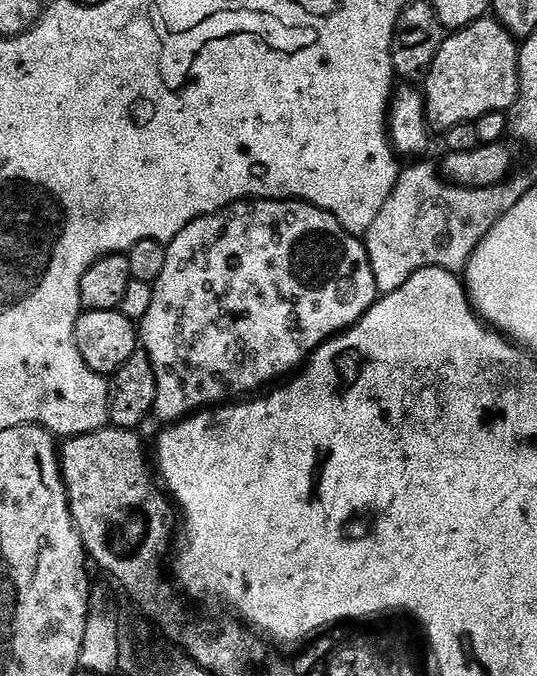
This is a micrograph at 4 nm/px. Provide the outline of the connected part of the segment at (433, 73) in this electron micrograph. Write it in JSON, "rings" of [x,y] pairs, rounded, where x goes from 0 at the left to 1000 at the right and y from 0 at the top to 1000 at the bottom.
{"rings":[[[922,27],[885,30],[873,41],[829,52],[816,86],[786,118],[799,185],[832,192],[890,179],[898,169],[946,166],[968,138],[968,72],[963,55]]]}

